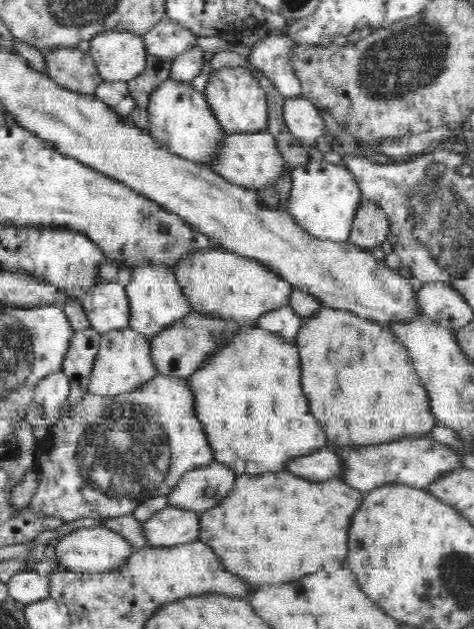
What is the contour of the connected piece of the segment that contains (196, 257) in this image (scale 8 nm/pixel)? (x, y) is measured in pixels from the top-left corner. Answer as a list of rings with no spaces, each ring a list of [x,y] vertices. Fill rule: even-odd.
[[[214,249],[187,256],[174,272],[184,295],[197,312],[236,321],[254,321],[264,314],[290,307],[295,286],[266,264],[232,251]]]

